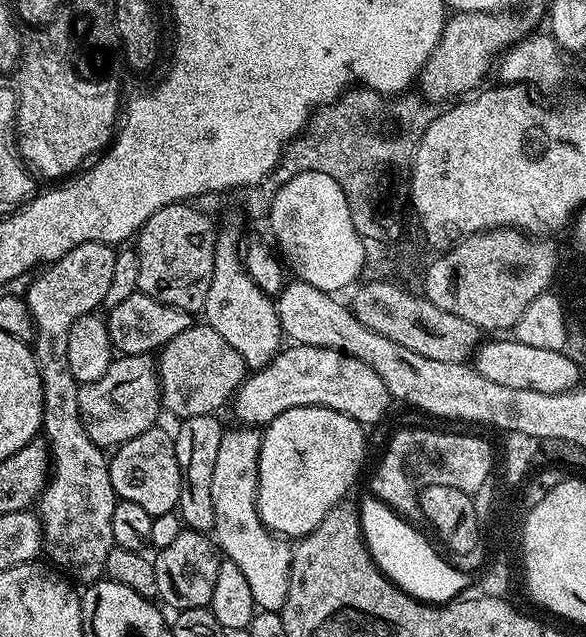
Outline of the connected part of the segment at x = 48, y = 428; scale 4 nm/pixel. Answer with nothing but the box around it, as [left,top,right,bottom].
[25,241,117,583]

